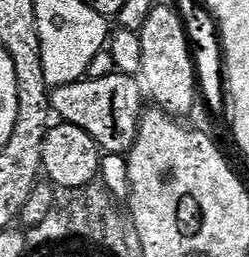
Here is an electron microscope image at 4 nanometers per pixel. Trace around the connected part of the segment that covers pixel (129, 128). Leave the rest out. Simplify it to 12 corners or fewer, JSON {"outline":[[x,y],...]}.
{"outline":[[134,77],[70,82],[51,108],[104,151],[126,155],[145,111]]}

